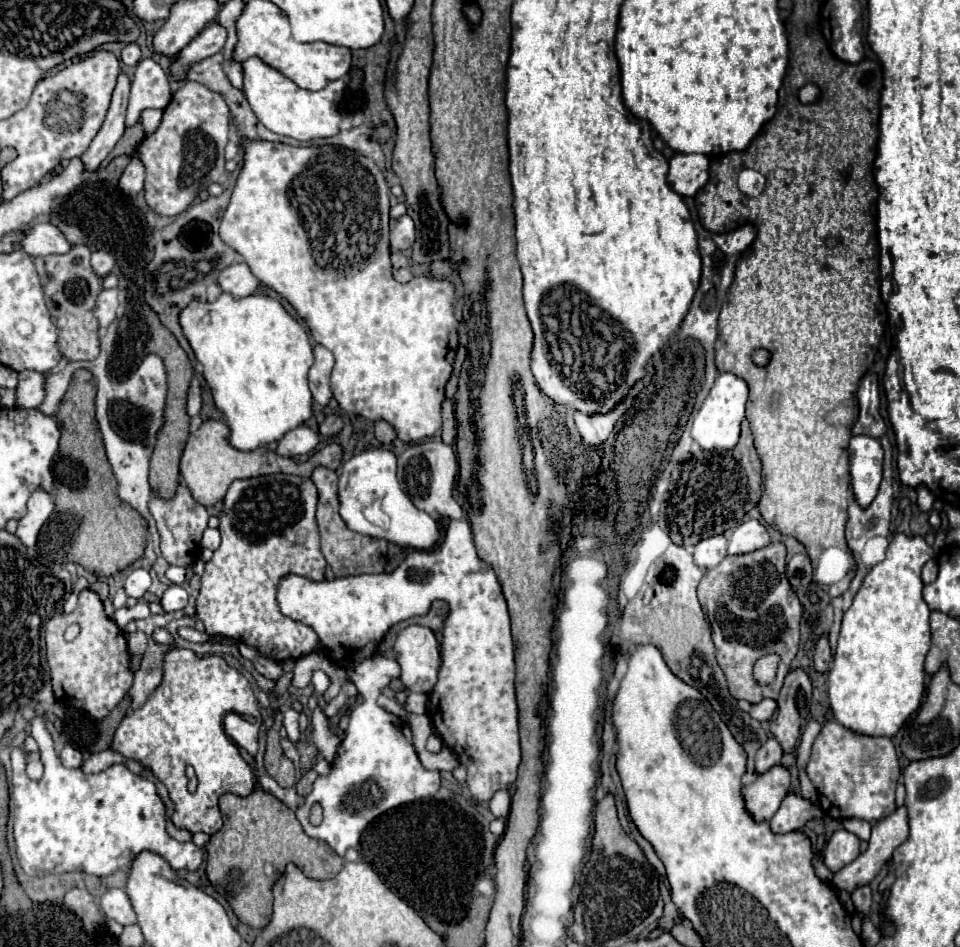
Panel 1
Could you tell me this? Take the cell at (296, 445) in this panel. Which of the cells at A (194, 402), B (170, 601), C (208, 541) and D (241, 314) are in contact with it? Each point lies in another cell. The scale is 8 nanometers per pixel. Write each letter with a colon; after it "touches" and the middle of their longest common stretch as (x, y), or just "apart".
A: apart
B: apart
C: apart
D: touches (291, 429)

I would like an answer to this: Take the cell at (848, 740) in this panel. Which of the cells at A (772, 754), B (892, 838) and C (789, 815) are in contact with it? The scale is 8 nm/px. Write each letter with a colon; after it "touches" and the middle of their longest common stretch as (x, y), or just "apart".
A: apart
B: touches (886, 815)
C: touches (820, 807)

